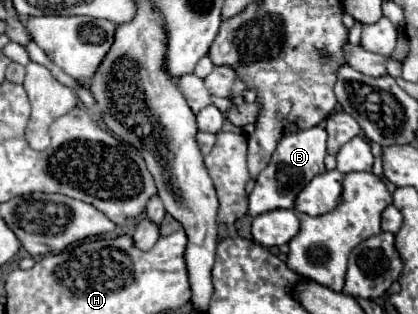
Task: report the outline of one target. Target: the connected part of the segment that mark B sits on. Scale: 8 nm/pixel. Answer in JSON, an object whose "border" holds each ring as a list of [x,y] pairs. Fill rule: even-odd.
{"border":[[[316,125],[312,129],[298,131],[296,135],[284,137],[278,143],[278,147],[276,147],[270,163],[266,165],[266,169],[256,179],[254,191],[248,197],[248,215],[256,217],[256,215],[262,215],[262,213],[268,213],[268,211],[274,211],[274,209],[292,209],[294,197],[298,195],[298,191],[312,177],[326,171],[326,167],[324,167],[326,139],[328,139],[328,133],[320,125]]]}

